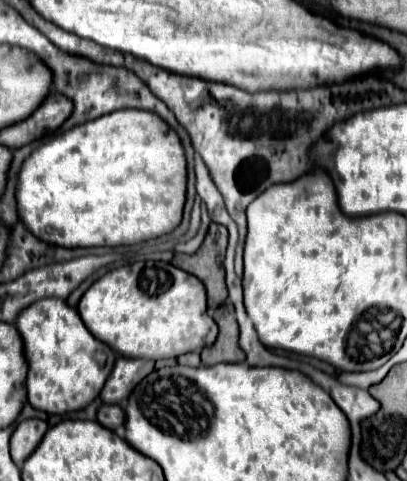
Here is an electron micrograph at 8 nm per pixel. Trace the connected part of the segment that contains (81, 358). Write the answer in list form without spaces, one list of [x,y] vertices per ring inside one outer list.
[[[41,299],[21,311],[17,329],[23,337],[25,357],[29,361],[27,391],[31,407],[51,415],[63,415],[85,409],[99,397],[117,357],[105,343],[89,333],[75,309],[61,299]]]

